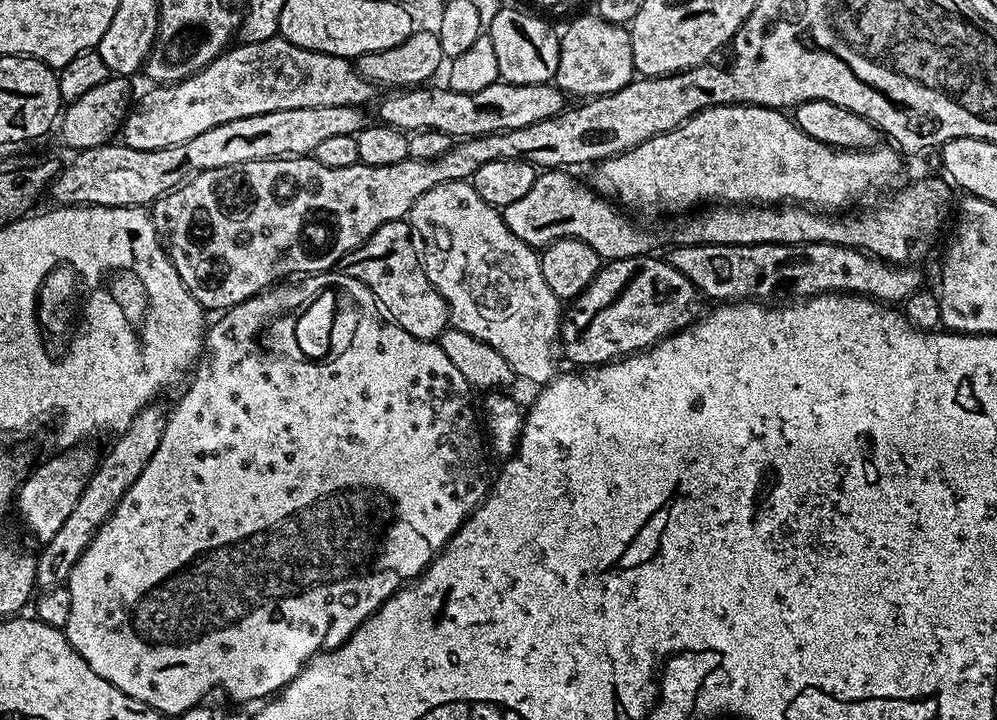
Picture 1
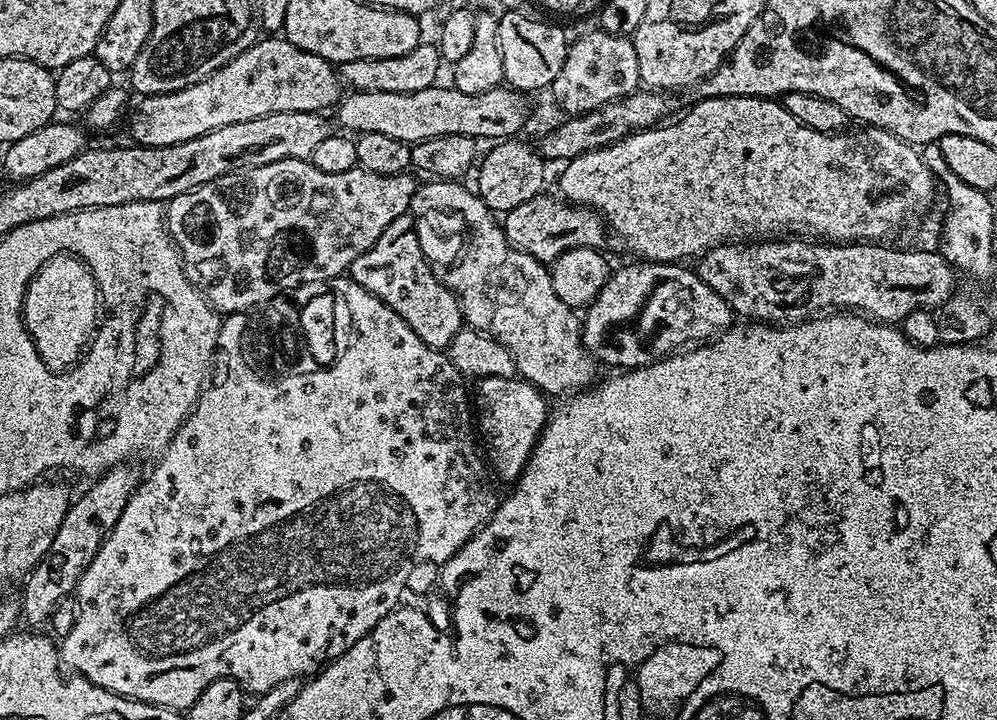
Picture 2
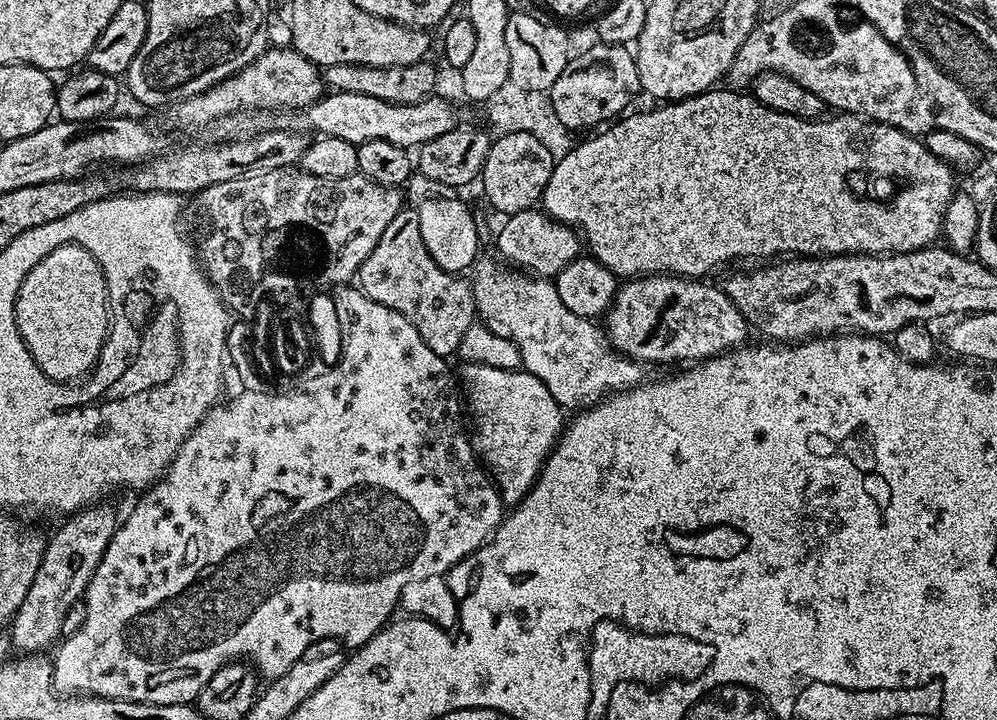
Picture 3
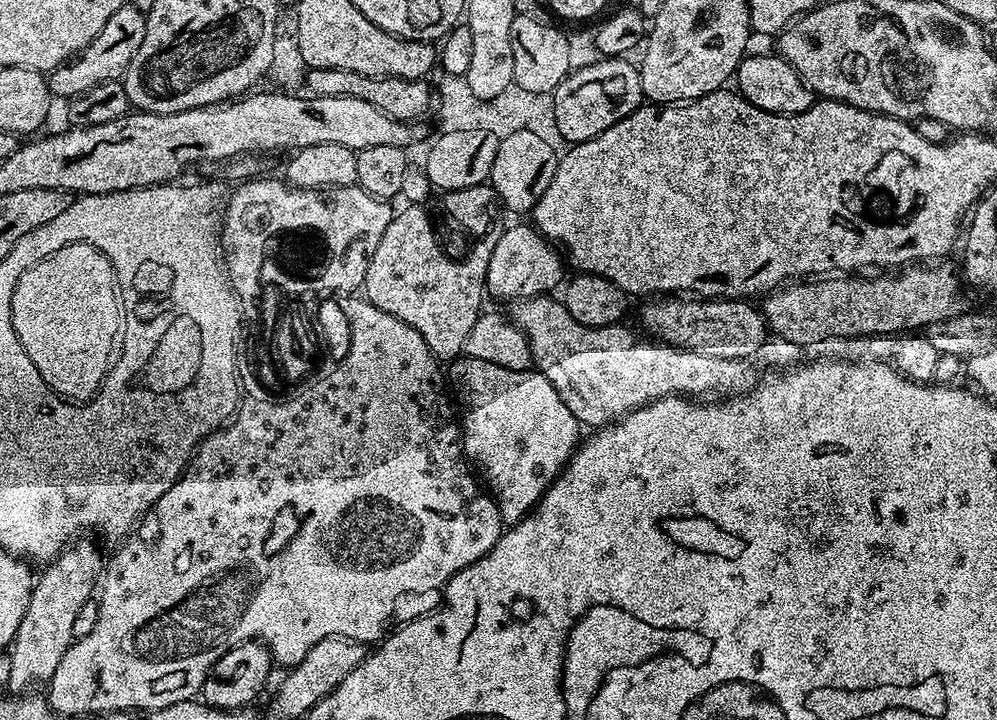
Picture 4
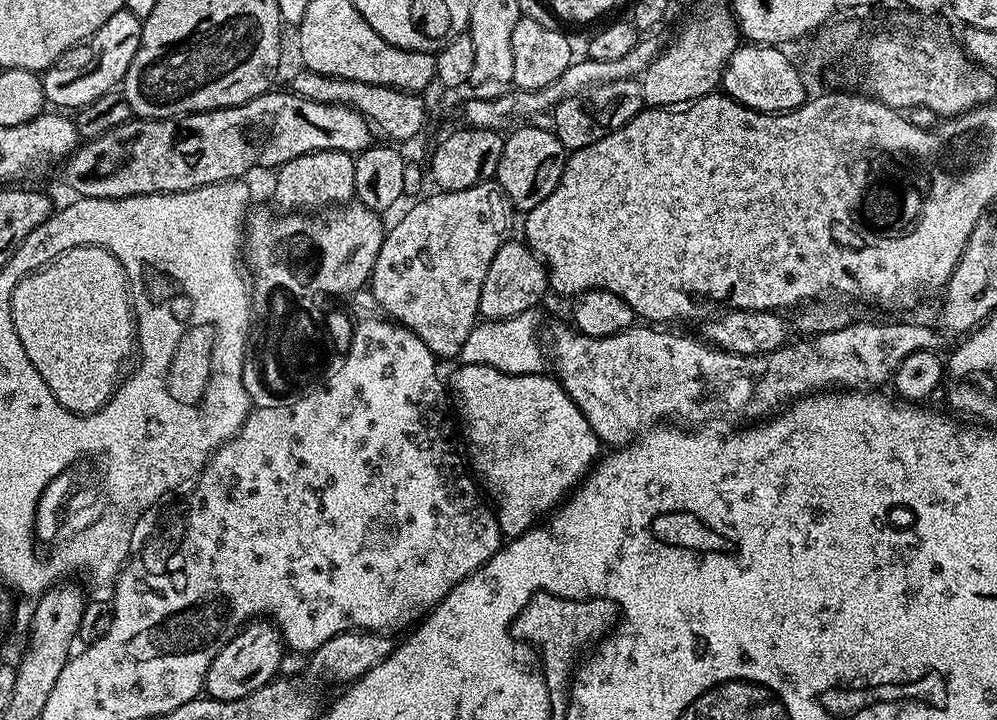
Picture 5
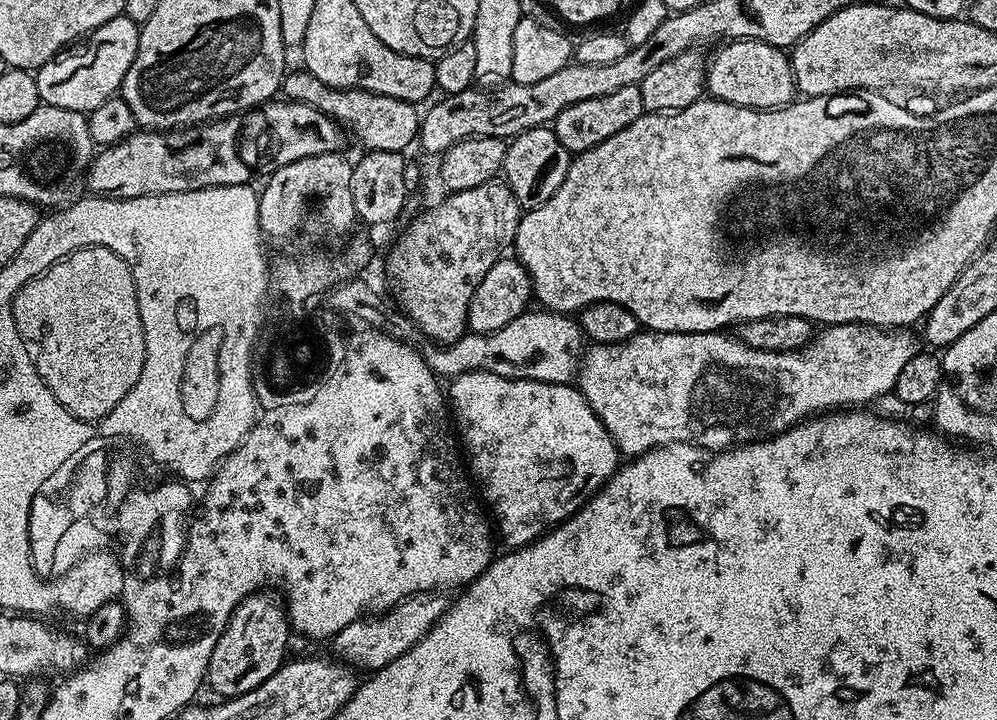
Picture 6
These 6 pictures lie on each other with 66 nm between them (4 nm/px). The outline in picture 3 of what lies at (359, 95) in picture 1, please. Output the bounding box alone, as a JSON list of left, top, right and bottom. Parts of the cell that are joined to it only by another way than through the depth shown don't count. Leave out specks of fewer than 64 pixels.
[166,47,325,129]

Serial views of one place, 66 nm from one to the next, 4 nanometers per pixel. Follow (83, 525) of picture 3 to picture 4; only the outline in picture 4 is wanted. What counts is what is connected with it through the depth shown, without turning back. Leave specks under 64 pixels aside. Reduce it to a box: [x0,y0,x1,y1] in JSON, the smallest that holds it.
[7,539,106,694]

